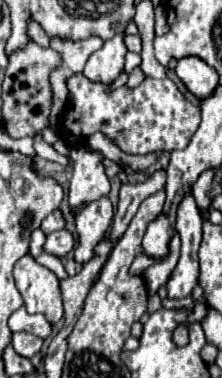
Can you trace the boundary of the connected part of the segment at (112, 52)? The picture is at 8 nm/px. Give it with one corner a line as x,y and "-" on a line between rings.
126,33
114,35
112,39
104,41
102,49
90,55
84,67
84,75
88,75
88,79
98,83
112,83
120,75
120,71
124,69
124,57
128,53
124,45
124,35

